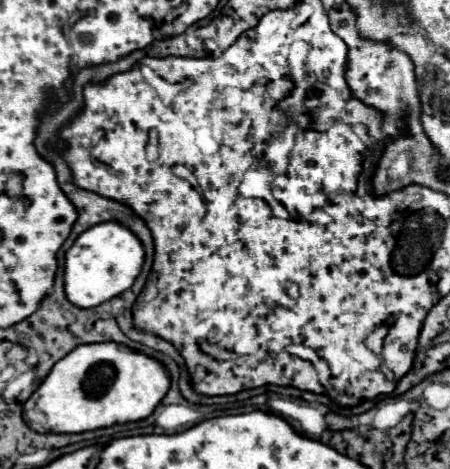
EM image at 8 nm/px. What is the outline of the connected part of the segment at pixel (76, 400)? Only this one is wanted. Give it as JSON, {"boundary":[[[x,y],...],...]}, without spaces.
{"boundary":[[[118,343],[78,345],[62,357],[24,403],[24,423],[36,433],[84,433],[152,415],[170,387],[164,367]]]}

